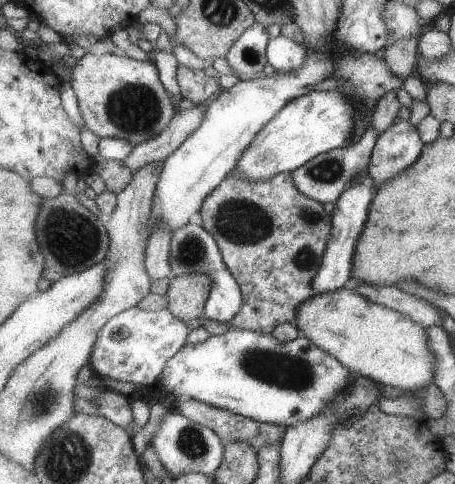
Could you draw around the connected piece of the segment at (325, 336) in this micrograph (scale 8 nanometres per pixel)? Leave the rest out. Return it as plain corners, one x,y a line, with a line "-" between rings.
352,284
305,300
296,324
301,337
314,340
315,346
330,352
358,376
407,392
435,383
437,356
429,346
426,327
401,311
365,298

